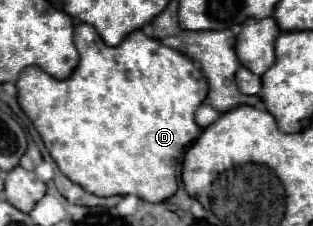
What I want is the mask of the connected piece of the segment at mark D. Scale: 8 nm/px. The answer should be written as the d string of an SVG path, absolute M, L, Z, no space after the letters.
M77 24L75 26L75 46L79 50L81 62L75 68L75 72L73 72L71 78L57 80L57 78L45 74L41 68L29 66L29 68L23 70L23 74L21 74L19 82L17 82L17 90L19 90L17 100L19 100L19 106L23 108L23 112L35 124L37 132L41 134L41 138L45 142L45 148L49 150L49 154L57 162L59 170L71 182L79 184L81 188L85 188L87 192L91 192L95 196L117 196L117 194L125 196L125 194L133 194L133 196L139 196L141 200L147 200L147 202L163 202L163 200L171 198L177 192L177 164L179 164L179 160L181 160L181 156L185 152L185 146L189 146L197 138L197 134L201 132L201 128L195 122L195 112L203 104L203 100L207 98L207 80L203 78L201 70L193 64L193 60L189 56L185 56L185 54L181 54L181 52L165 46L157 38L145 36L141 30L131 32L119 46L107 46L91 24Z

